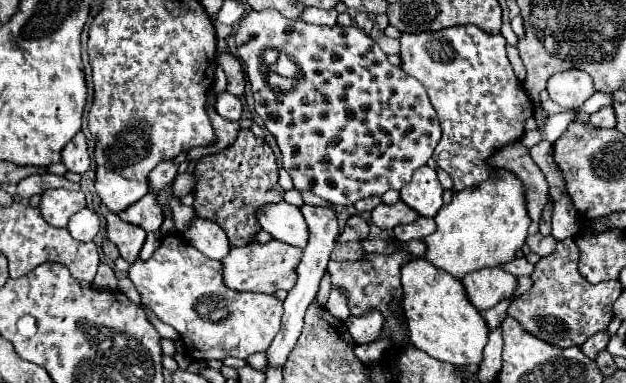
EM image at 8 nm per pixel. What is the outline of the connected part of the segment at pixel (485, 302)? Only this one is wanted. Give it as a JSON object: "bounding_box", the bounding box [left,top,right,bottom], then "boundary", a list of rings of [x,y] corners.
{"bounding_box":[463,268,517,310],"boundary":[[[481,268],[469,272],[463,280],[467,296],[477,310],[487,310],[505,298],[511,298],[517,290],[517,278],[503,268]]]}

